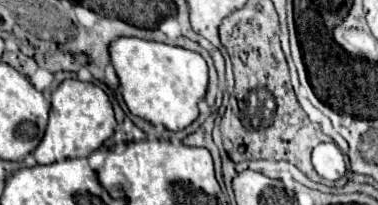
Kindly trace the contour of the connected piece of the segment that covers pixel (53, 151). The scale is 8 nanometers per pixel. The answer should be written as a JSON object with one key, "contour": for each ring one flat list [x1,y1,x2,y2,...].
{"contour":[[67,79,51,93,49,125,39,147,33,151,33,157,37,159,39,165,49,165,69,157,89,157,95,149,101,147,105,139,111,137,113,129,115,129,113,107,105,91,93,83]]}

